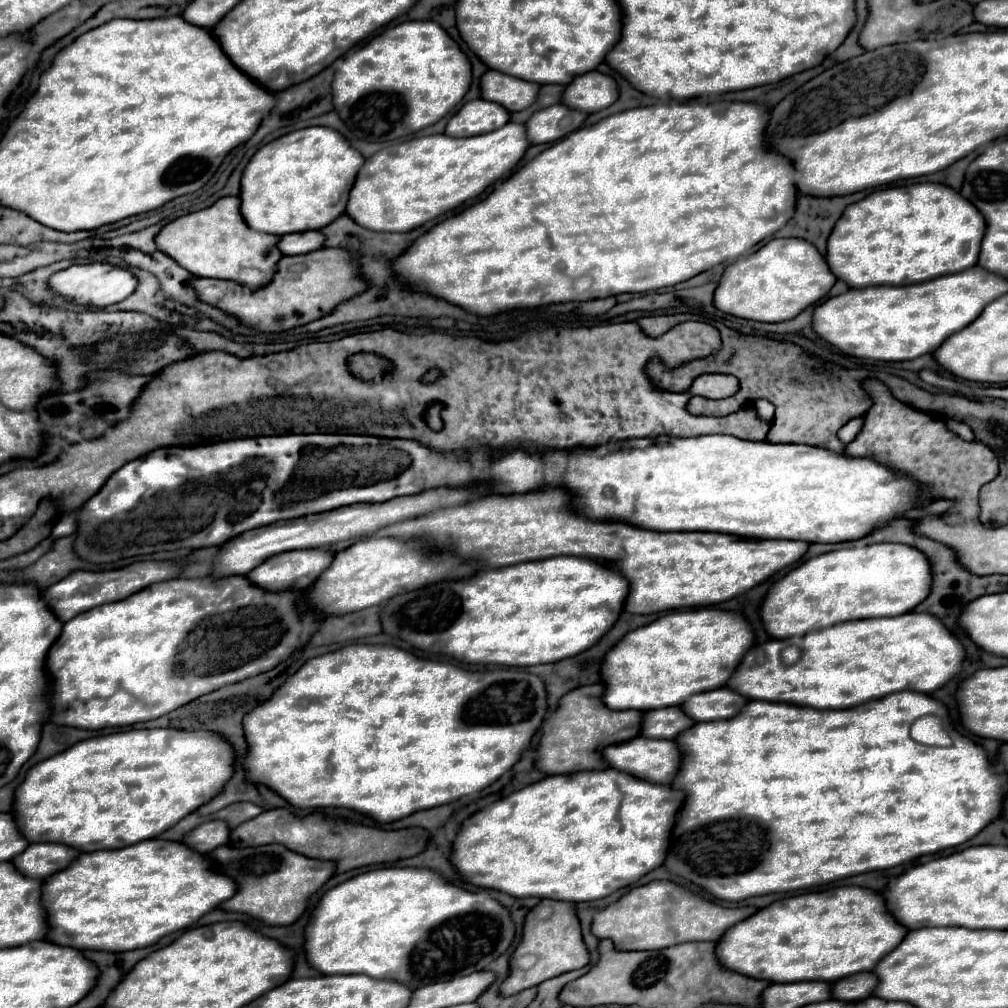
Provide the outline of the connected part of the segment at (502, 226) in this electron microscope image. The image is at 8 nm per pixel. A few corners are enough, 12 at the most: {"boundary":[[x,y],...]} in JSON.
{"boundary":[[762,102],[538,154],[394,262],[478,316],[648,292],[794,216]]}

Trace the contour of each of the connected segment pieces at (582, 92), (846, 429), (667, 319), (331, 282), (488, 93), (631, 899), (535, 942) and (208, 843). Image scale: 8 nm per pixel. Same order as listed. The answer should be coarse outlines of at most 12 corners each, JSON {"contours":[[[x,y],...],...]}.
{"contours":[[[598,70],[568,84],[562,104],[598,112],[618,98],[618,84]],[[863,416],[850,420],[838,431],[844,444],[862,428]],[[692,314],[674,316],[646,316],[636,324],[652,338],[662,336],[668,328],[684,320]],[[348,250],[284,256],[272,282],[196,278],[202,302],[262,332],[362,294]],[[488,70],[482,98],[510,112],[534,104],[540,84]],[[654,880],[600,910],[618,950],[718,942],[756,912]],[[540,900],[502,994],[590,962],[576,904]],[[210,820],[186,834],[184,844],[202,854],[228,844],[224,820]]]}

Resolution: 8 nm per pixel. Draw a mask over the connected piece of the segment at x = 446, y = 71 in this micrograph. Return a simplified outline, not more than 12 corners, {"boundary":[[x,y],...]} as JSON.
{"boundary":[[434,20],[386,28],[332,80],[356,138],[436,124],[472,64]]}

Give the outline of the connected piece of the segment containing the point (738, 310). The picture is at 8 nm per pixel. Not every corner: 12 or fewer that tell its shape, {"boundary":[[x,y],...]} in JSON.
{"boundary":[[776,238],[724,270],[714,306],[784,322],[836,276],[814,244]]}

